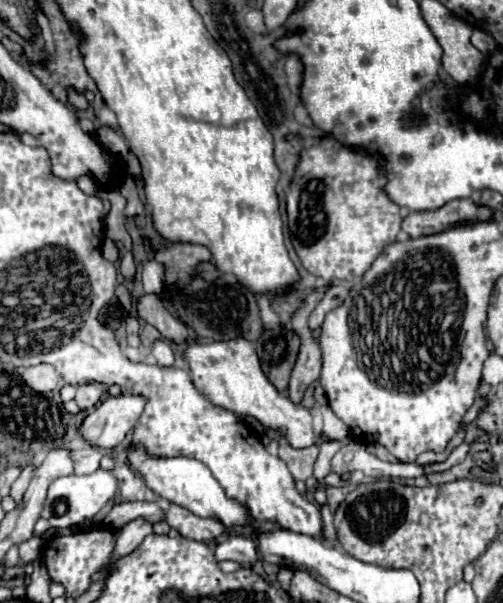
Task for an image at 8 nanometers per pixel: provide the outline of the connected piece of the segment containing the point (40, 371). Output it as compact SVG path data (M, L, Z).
M44 363L36 365L36 367L28 367L22 377L24 377L26 385L36 389L38 393L54 391L60 381L60 375L56 373L56 369L52 365L44 365Z

